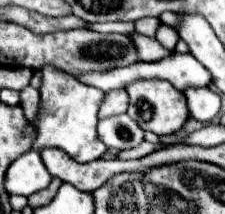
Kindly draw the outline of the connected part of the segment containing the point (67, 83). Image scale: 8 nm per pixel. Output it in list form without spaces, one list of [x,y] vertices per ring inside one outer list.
[[[44,65],[40,71],[42,71],[42,87],[40,87],[42,103],[38,119],[34,121],[38,137],[32,147],[36,149],[58,147],[78,163],[88,163],[102,157],[106,145],[98,139],[96,115],[100,109],[100,99],[104,99],[106,93],[98,91],[98,87],[88,87],[86,83],[80,83],[76,77],[62,73],[52,65]]]

